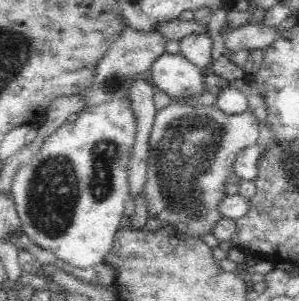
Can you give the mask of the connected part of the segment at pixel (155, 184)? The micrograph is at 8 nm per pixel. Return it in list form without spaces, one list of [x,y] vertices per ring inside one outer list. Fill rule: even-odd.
[[[171,103],[156,111],[149,139],[150,153],[144,188],[149,214],[153,218],[159,218],[163,227],[174,232],[184,232],[197,237],[199,234],[211,233],[215,222],[222,218],[217,211],[217,204],[225,196],[223,185],[227,183],[227,176],[233,174],[237,152],[257,144],[259,123],[249,107],[239,114],[227,114],[215,107],[215,104],[191,106]]]

